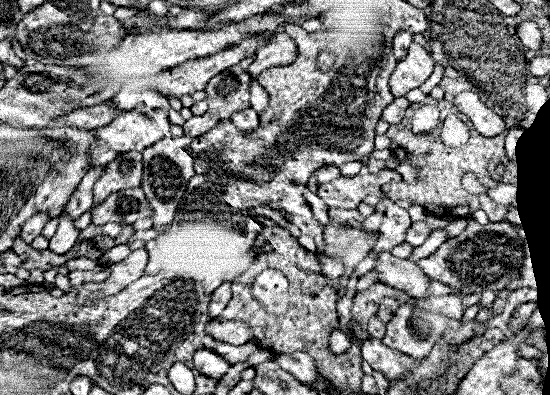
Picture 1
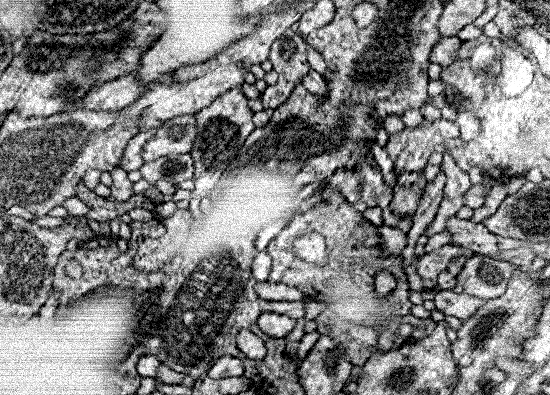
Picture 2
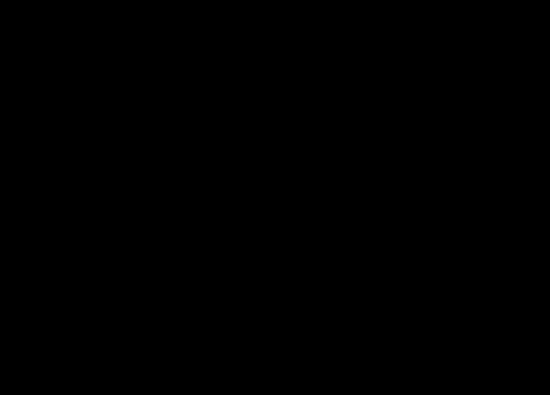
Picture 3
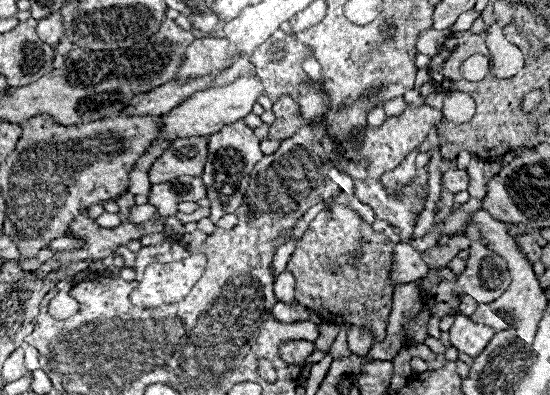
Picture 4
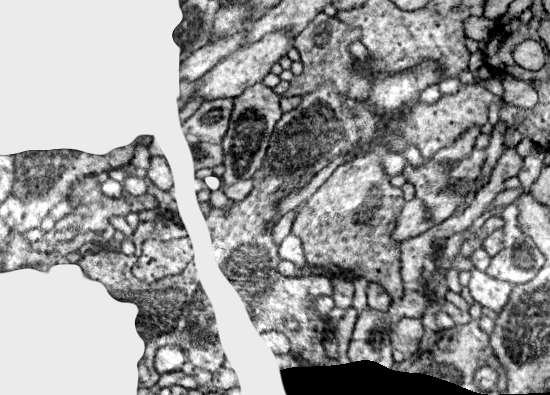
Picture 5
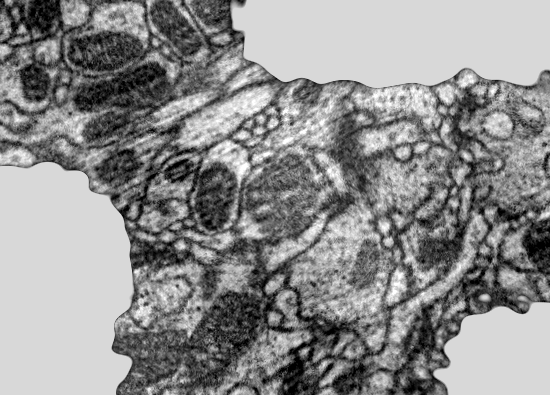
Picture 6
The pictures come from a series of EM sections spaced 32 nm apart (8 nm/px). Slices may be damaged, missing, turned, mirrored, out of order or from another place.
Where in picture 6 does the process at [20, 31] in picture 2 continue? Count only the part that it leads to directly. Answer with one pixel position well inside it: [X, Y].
[48, 52]

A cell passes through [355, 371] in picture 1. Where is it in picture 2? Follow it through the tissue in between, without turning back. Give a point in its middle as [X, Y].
[355, 258]

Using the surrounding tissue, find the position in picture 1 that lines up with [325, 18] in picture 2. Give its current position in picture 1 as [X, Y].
[284, 59]

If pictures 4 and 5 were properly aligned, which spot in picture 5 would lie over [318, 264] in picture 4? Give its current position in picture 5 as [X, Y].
[325, 222]

